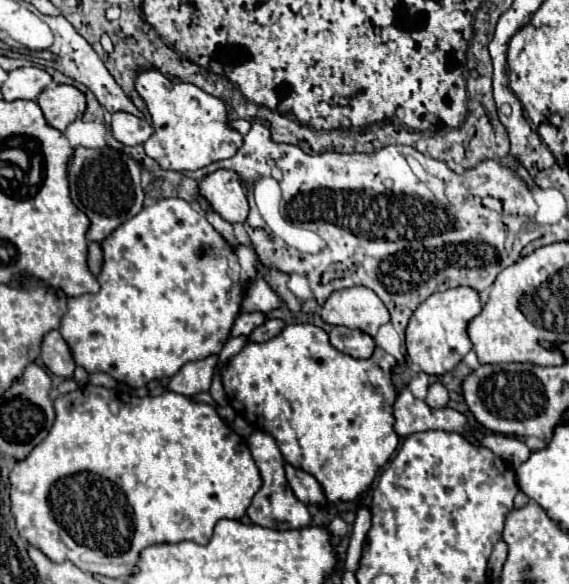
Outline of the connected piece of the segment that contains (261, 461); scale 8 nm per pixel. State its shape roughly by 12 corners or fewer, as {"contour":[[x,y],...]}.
{"contour":[[256,429],[246,439],[262,487],[248,517],[272,529],[312,523],[294,495],[284,457],[272,435]]}

